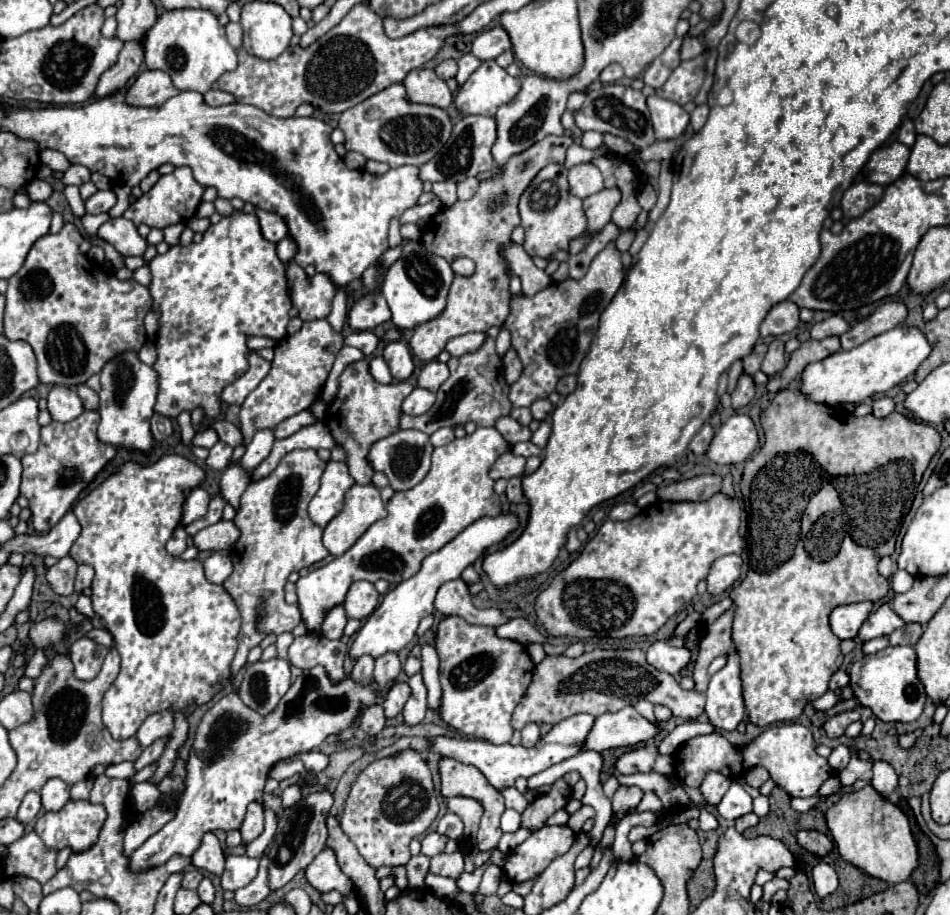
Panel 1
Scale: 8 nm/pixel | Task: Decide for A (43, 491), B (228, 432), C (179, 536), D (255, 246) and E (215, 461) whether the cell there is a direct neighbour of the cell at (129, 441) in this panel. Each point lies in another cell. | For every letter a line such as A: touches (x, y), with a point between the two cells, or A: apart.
A: touches (97, 435)
B: apart
C: apart
D: touches (157, 387)
E: apart

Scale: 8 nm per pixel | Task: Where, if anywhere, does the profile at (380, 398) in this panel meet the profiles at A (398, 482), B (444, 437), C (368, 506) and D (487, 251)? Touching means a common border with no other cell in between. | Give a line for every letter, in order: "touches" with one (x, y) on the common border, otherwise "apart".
A: touches (376, 442)
B: apart
C: touches (362, 484)
D: touches (411, 352)

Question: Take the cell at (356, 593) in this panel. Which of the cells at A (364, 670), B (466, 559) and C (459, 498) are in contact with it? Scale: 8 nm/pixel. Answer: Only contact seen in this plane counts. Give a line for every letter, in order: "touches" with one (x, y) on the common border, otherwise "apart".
A: apart
B: touches (375, 609)
C: touches (351, 585)

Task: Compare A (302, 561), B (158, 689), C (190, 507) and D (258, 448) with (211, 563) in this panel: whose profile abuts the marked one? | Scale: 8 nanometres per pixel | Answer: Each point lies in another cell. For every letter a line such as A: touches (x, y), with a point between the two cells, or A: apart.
A: touches (232, 567)
B: touches (207, 578)
C: apart
D: apart

